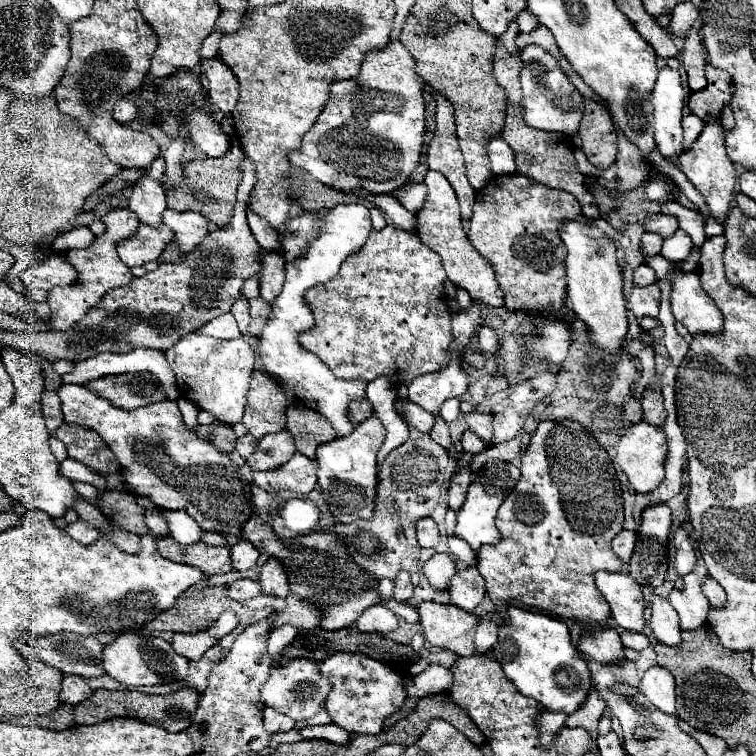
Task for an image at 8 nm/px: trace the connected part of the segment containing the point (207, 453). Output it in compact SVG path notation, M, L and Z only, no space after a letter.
M62 384L57 395L60 398L61 411L67 423L85 425L89 429L95 429L103 437L103 441L109 445L109 449L119 459L121 469L123 469L121 473L125 477L125 485L131 489L131 493L147 497L163 509L185 509L205 531L217 531L221 535L241 533L243 523L253 513L249 483L241 477L239 467L231 461L227 453L219 453L207 439L197 437L195 431L183 425L183 417L177 407L177 401L163 399L147 407L123 411L107 403L107 399L97 397L93 391L85 389L84 385Z

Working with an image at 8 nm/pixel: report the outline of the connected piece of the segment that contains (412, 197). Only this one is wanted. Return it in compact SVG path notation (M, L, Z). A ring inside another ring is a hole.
M417 183L417 185L405 185L401 189L397 189L393 193L393 197L399 199L399 203L409 209L411 213L417 213L423 203L425 203L425 197L427 197L427 187L423 183Z

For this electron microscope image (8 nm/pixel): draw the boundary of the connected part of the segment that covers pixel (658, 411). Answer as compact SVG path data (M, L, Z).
M645 391L643 393L643 421L655 427L663 427L665 423L665 409L663 409L663 395L661 391Z

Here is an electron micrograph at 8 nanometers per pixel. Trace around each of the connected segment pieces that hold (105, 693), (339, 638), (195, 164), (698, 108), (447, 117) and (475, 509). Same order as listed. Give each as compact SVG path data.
M97 689L93 695L79 703L75 707L75 723L77 725L95 725L113 717L135 717L143 723L149 725L159 725L169 733L179 733L187 731L191 727L191 719L197 711L197 699L195 691L191 689L181 689L171 695L145 695L139 691L109 691L109 689Z
M315 627L311 631L299 631L295 643L291 643L291 647L283 653L281 665L291 663L293 659L309 659L313 663L321 663L323 659L327 659L327 657L331 657L331 655L335 655L339 651L351 651L351 653L367 655L371 659L377 659L377 661L385 663L387 667L391 667L395 671L401 669L403 675L409 675L407 673L407 665L413 665L419 659L419 655L409 645L399 645L399 643L379 635L379 633L361 633L361 631L349 629L349 627L347 629L339 629L339 631L325 631L321 627Z
M231 137L231 147L223 157L217 159L195 159L189 161L185 169L185 183L181 183L173 193L167 195L167 205L173 211L195 211L205 215L213 227L223 229L231 217L233 217L233 205L235 205L235 191L241 181L241 163L245 159L245 151L237 137Z
M713 65L705 67L705 77L707 77L707 87L699 93L691 93L689 109L703 121L719 119L723 105L729 103L733 97L733 81L727 71L717 69Z
M435 95L437 101L437 129L427 149L427 163L429 169L439 171L447 177L453 185L457 199L461 203L461 219L469 221L473 217L473 203L475 203L475 189L471 187L463 155L459 149L459 141L455 135L455 121L453 121L453 107L443 99L443 95Z
M501 459L489 461L477 471L475 481L469 485L465 503L461 511L457 511L457 529L455 529L455 535L465 539L473 547L473 551L479 551L479 547L485 543L497 543L501 539L501 533L495 527L495 515L519 479L521 479L521 471L515 465Z

